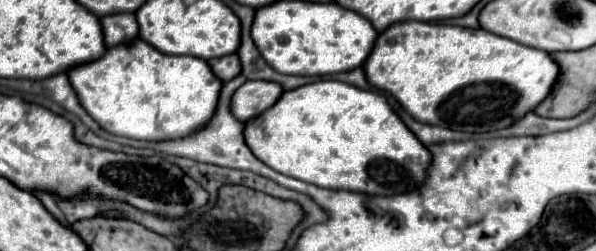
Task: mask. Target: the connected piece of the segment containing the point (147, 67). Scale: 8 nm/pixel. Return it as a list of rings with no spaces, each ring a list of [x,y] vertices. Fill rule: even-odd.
[[[139,37],[131,45],[107,47],[103,57],[71,67],[67,77],[79,103],[103,129],[145,141],[185,137],[205,125],[215,113],[221,89],[221,81],[203,59],[169,57]]]

